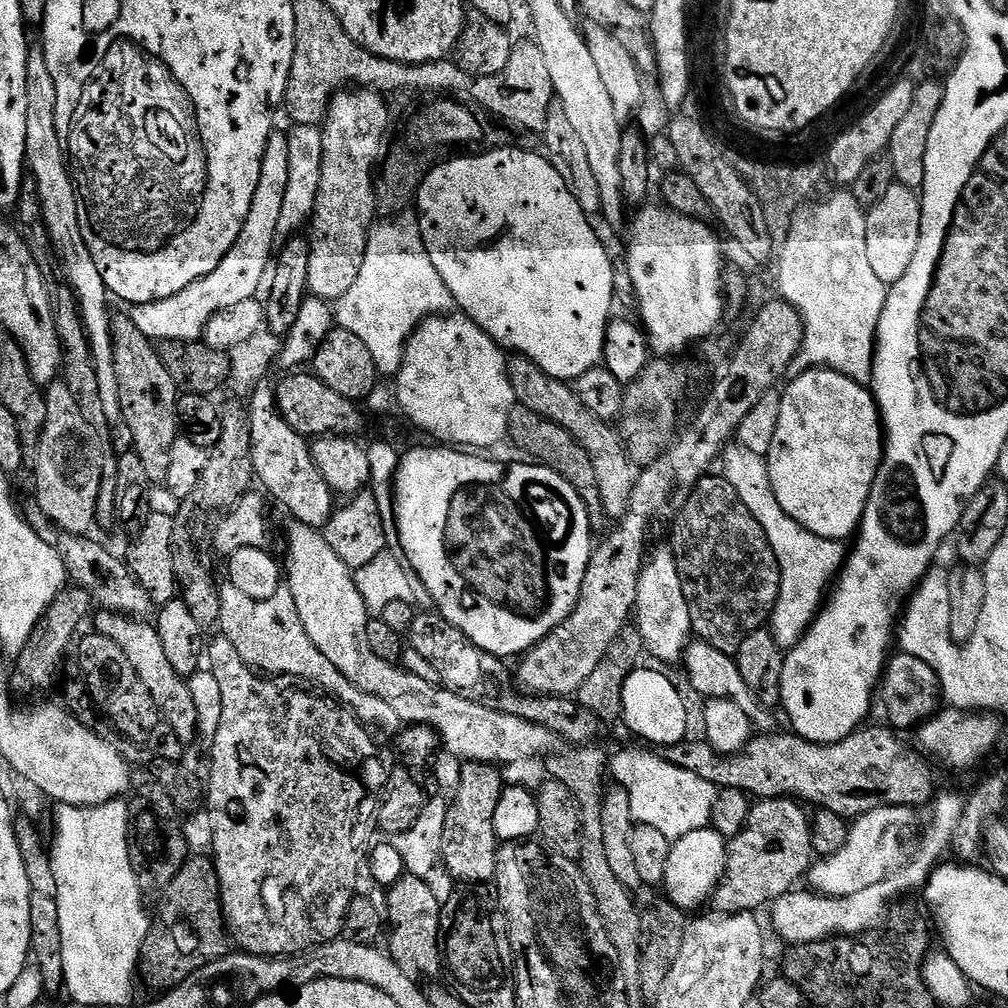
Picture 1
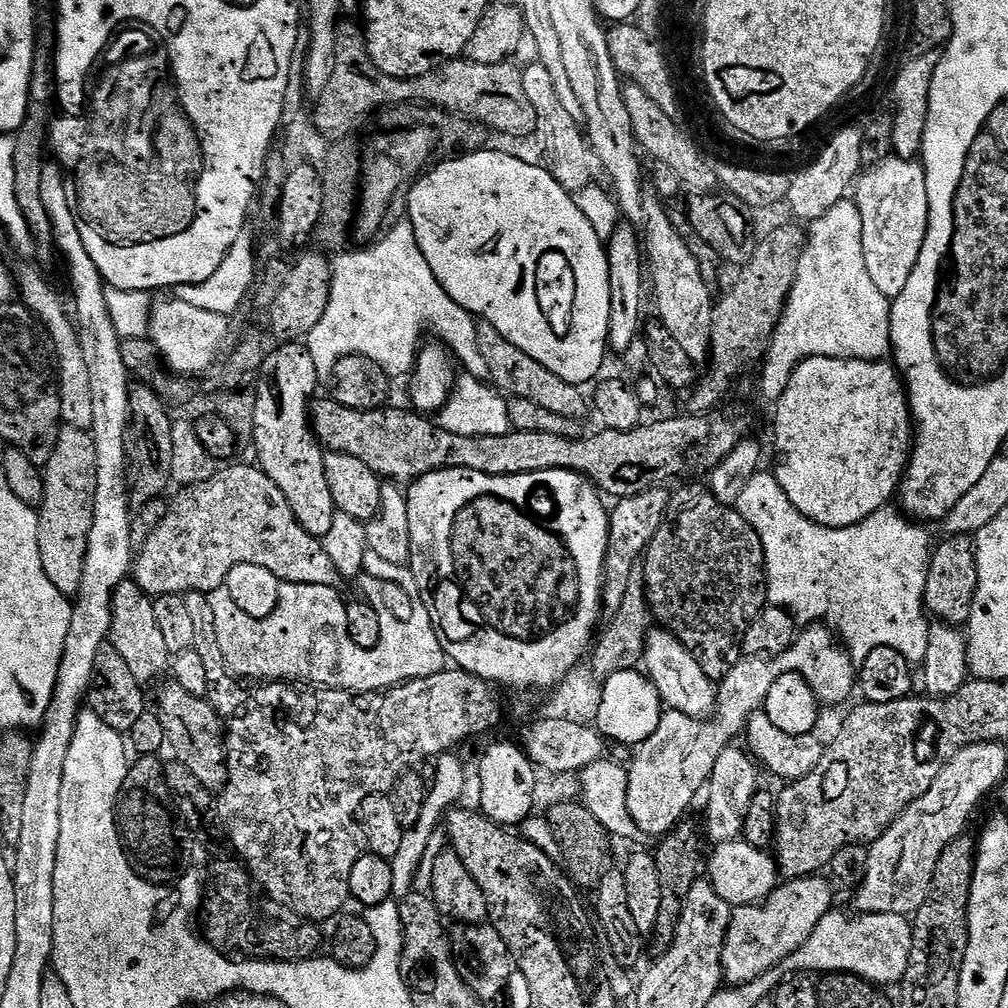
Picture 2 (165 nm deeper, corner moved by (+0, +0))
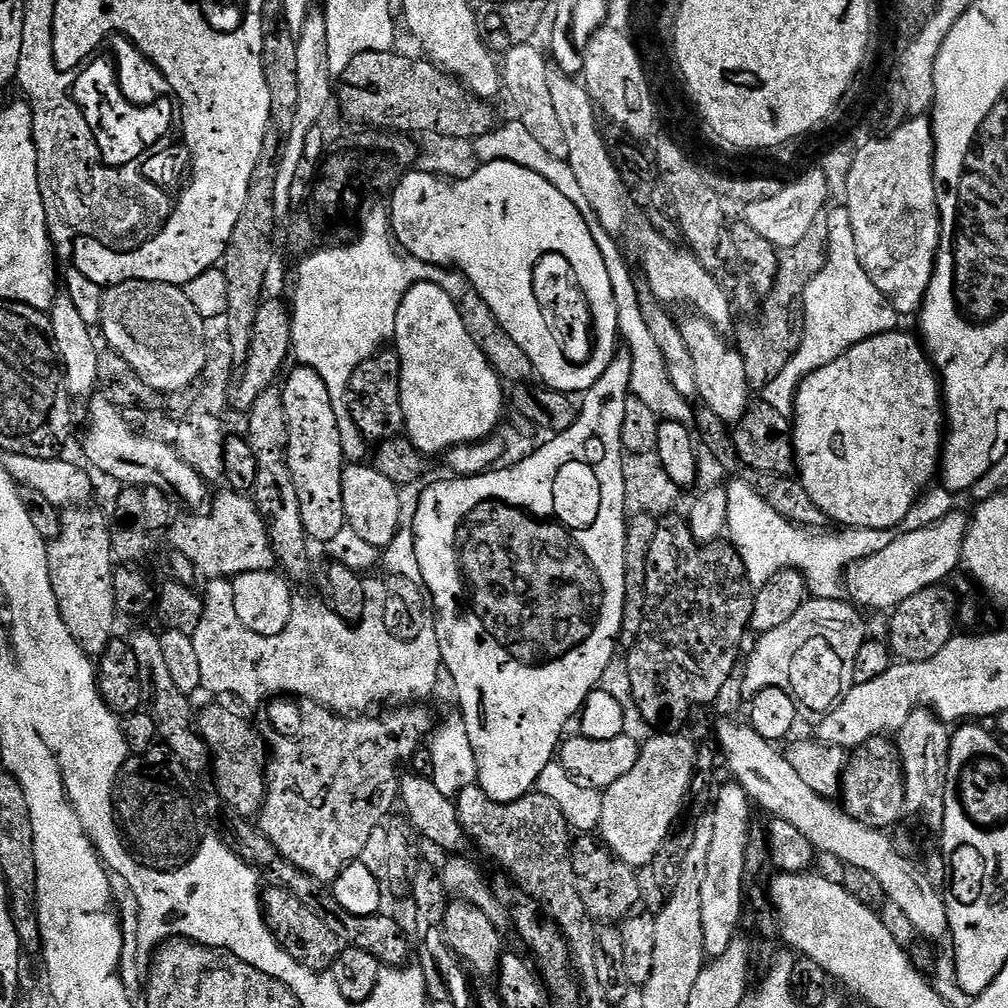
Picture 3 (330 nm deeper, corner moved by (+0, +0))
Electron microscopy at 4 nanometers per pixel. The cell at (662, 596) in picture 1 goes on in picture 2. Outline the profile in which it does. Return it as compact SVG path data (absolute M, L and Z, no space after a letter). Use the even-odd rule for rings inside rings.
M664 626L656 627L649 631L648 640L644 643L642 664L648 679L659 690L661 701L673 712L701 718L711 717L716 711L717 685L704 673L694 654L675 632Z

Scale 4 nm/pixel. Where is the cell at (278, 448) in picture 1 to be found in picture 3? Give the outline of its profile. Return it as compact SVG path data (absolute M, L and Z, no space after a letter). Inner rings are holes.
M303 366L293 369L288 385L282 388L288 419L288 465L294 478L294 490L298 490L302 522L309 541L331 542L346 528L342 506L342 474L346 467L340 433L342 424L336 418L330 390L326 390L326 382L322 382L319 374Z

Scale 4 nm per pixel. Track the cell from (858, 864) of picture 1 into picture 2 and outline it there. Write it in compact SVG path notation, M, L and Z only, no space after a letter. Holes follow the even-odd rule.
M817 874L801 876L798 880L785 879L759 904L746 904L733 911L721 954L723 979L729 985L752 982L754 978L766 974L771 968L778 968L790 954L794 954L794 950L798 950L802 946L802 942L806 942L806 938L810 938L810 934L814 934L814 926L818 926L818 922L822 922L826 913L833 911L834 908L834 904L832 904L833 881L831 879L823 880L824 878L823 875Z

